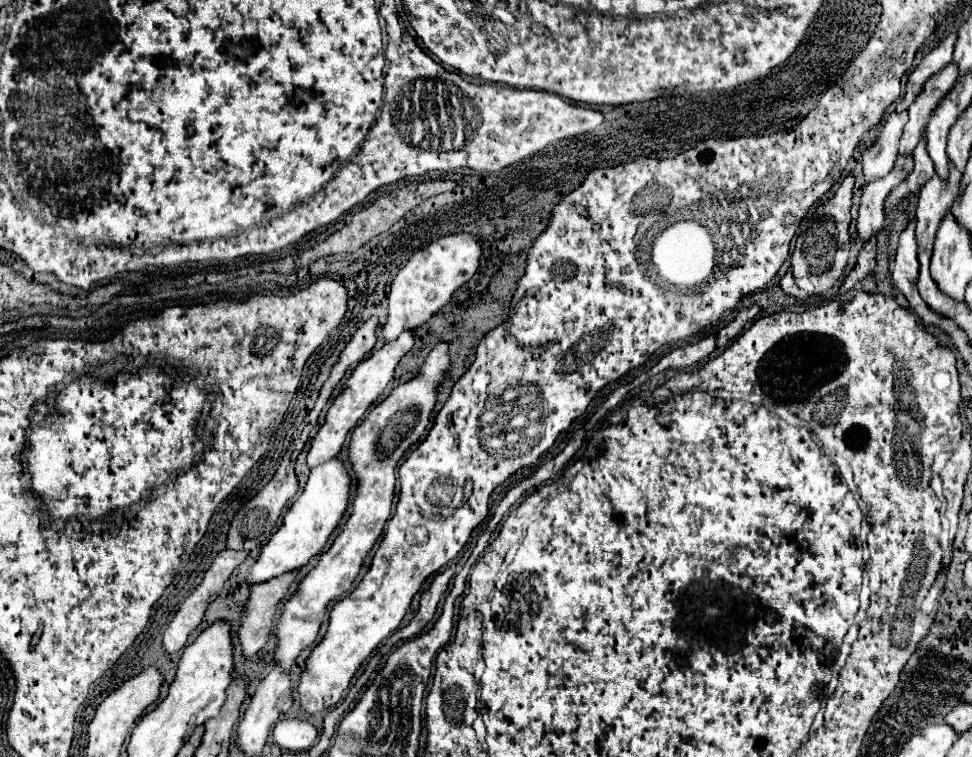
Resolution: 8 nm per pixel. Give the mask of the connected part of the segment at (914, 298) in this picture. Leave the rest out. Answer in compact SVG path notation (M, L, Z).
M914 221L906 225L898 239L896 263L894 263L894 283L904 293L910 303L910 309L928 325L928 311L932 311L918 293L918 259L916 259L916 239L914 239Z

